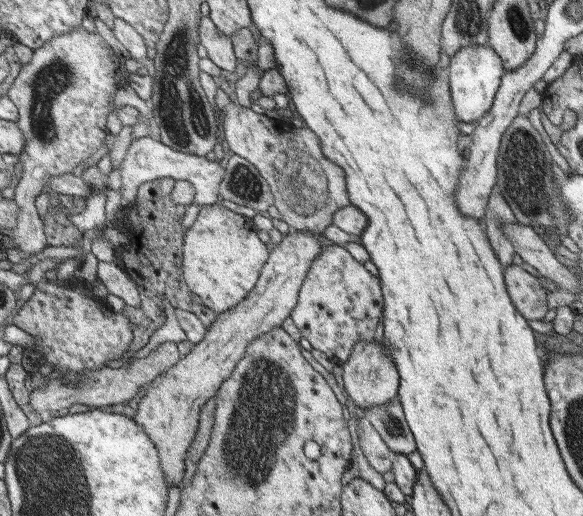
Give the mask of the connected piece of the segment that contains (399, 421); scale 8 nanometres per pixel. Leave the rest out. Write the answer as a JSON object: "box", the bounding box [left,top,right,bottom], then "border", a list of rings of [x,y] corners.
{"box":[364,397,416,454],"border":[[[399,397],[391,398],[387,404],[364,409],[364,419],[377,431],[383,443],[392,453],[407,454],[416,451],[416,441],[402,413]]]}

